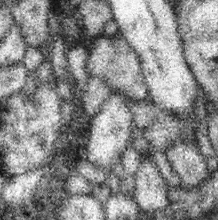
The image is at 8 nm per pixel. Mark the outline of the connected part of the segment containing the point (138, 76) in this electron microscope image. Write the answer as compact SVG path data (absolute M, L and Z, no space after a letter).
M116 35L113 41L108 41L104 36L98 36L90 45L90 53L87 54L88 64L86 71L94 76L104 76L108 78L110 89L120 88L128 92L134 101L144 101L148 105L156 106L152 88L146 82L146 74L140 62L140 56L126 43L121 35Z

